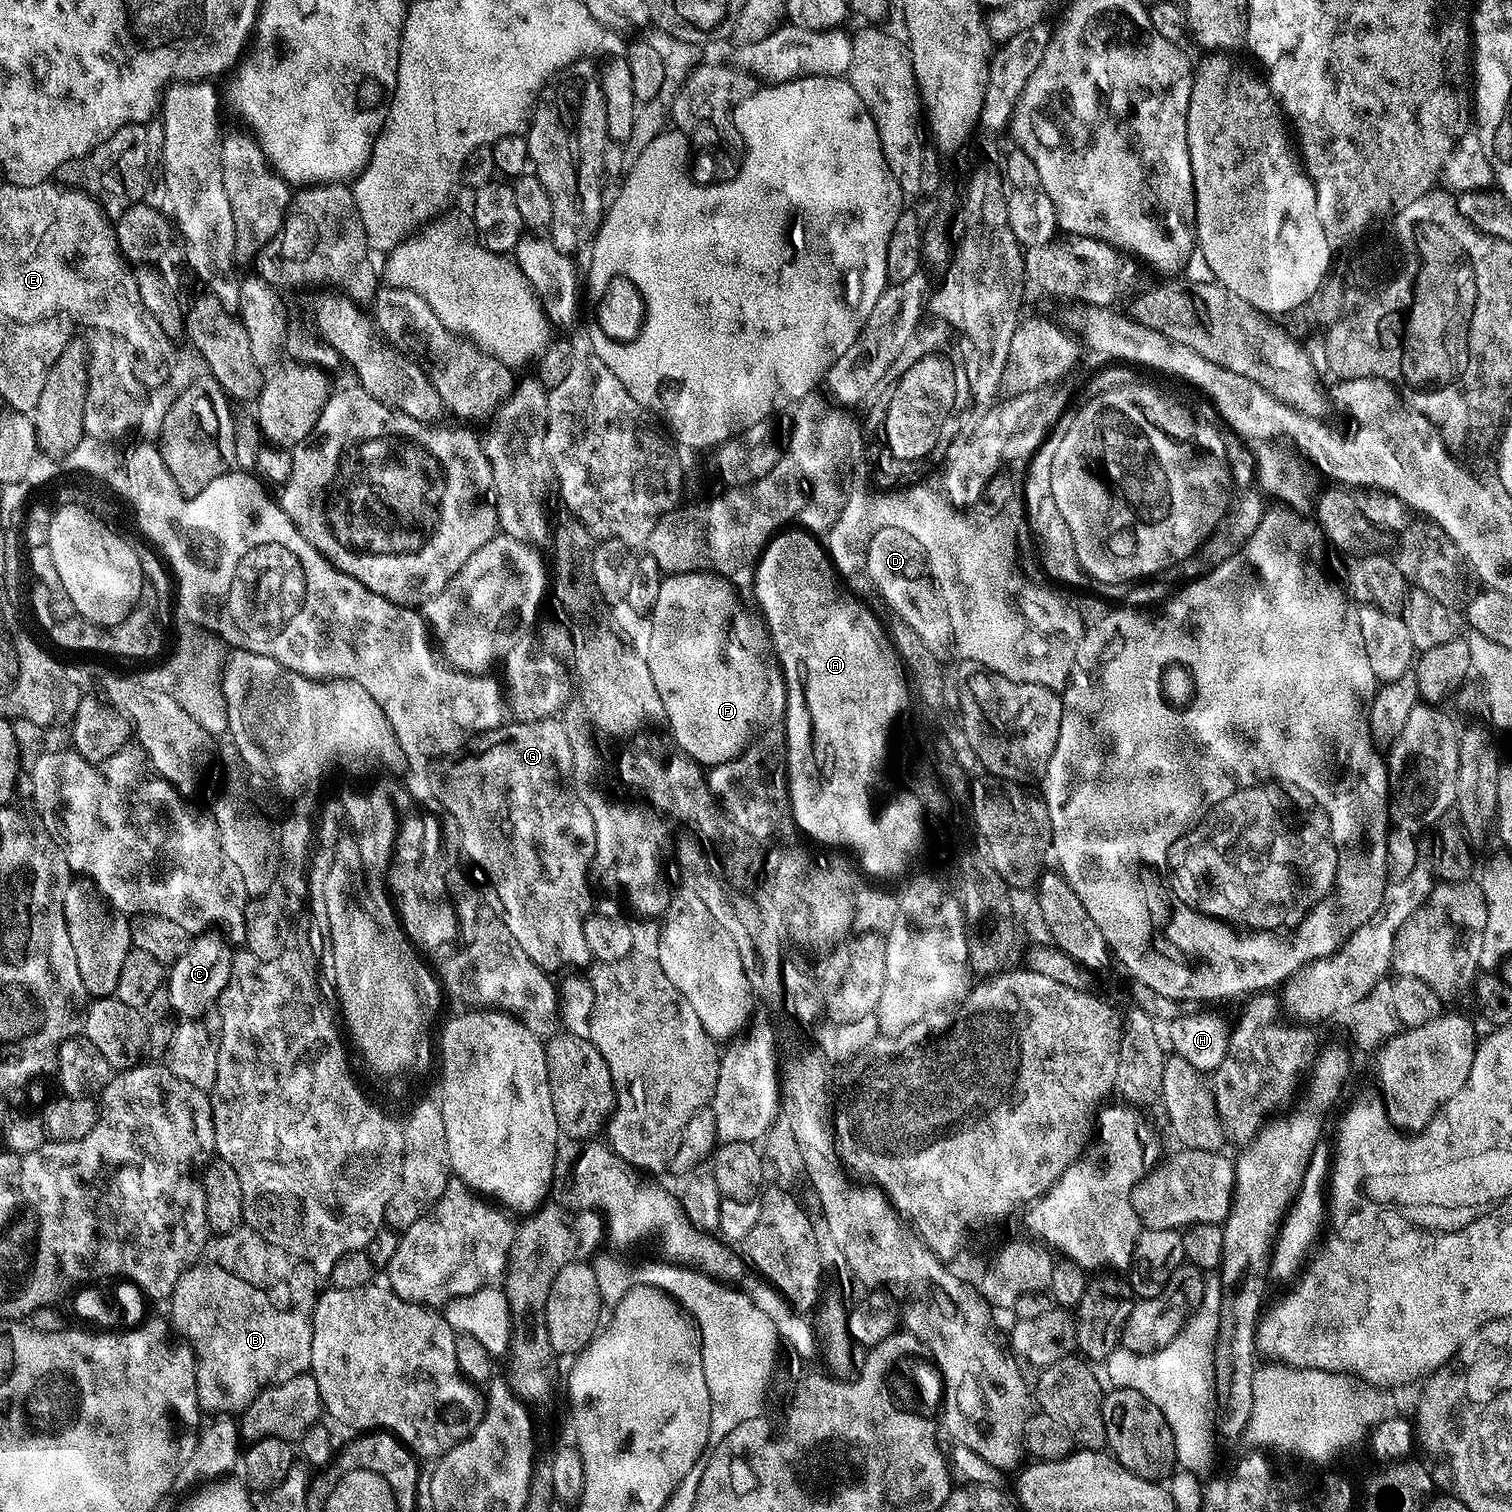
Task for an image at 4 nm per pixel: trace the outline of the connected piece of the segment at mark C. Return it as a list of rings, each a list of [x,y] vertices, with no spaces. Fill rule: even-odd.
[[[196,934],[189,939],[186,954],[170,965],[166,987],[172,1012],[180,1018],[200,1018],[208,1007],[220,999],[220,991],[226,986],[232,969],[233,949],[223,935]]]

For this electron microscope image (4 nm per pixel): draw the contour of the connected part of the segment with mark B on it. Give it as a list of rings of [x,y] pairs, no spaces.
[[[247,1226],[235,1228],[232,1232],[226,1232],[209,1239],[204,1246],[204,1251],[200,1253],[200,1257],[180,1275],[170,1297],[170,1305],[172,1304],[171,1331],[175,1335],[177,1332],[184,1339],[181,1341],[191,1348],[192,1353],[196,1356],[196,1401],[200,1404],[201,1413],[239,1414],[250,1406],[250,1402],[254,1402],[254,1398],[263,1388],[269,1388],[272,1384],[281,1384],[295,1376],[303,1376],[311,1369],[312,1311],[316,1305],[318,1295],[316,1283],[318,1283],[318,1277],[309,1265],[302,1260],[296,1259],[295,1256],[291,1256],[286,1250],[266,1242],[266,1238],[262,1238]]]

